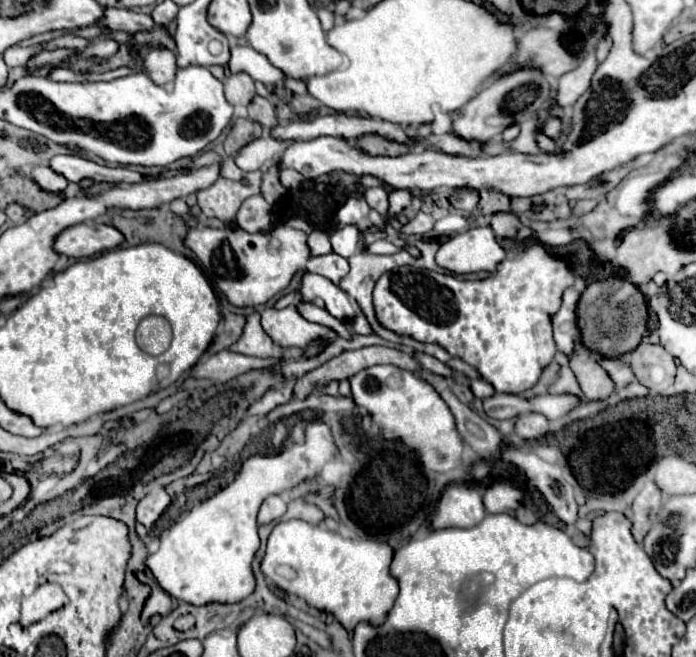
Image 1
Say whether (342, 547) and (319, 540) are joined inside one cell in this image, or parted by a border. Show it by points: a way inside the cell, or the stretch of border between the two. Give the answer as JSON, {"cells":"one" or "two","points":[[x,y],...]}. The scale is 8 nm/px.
{"cells":"one","points":[[331,542]]}

